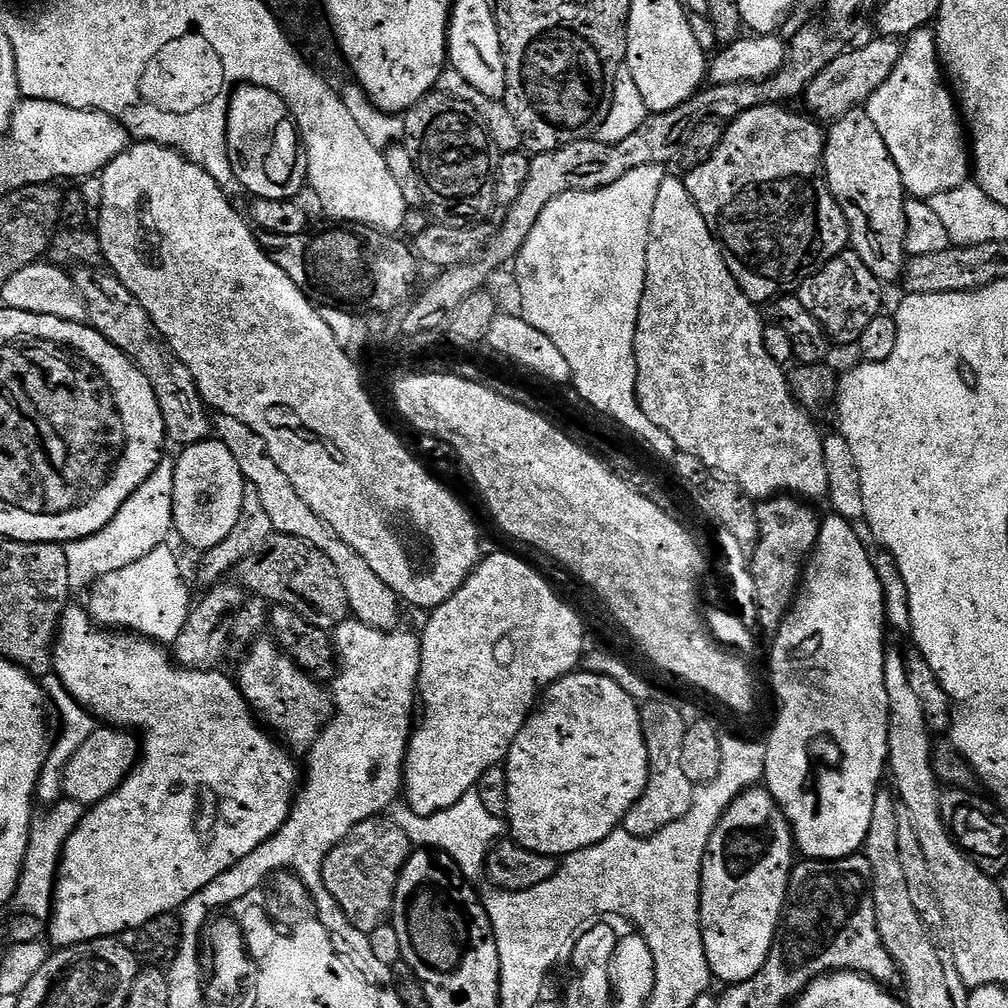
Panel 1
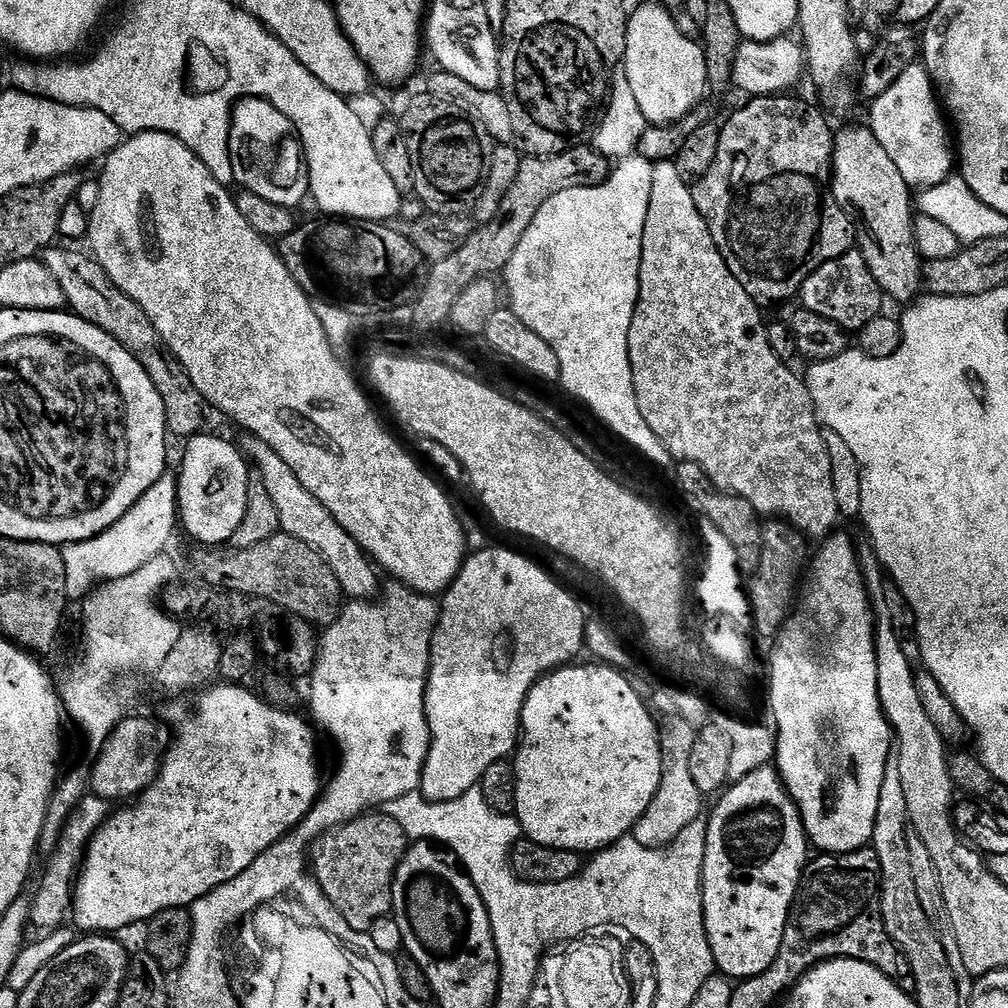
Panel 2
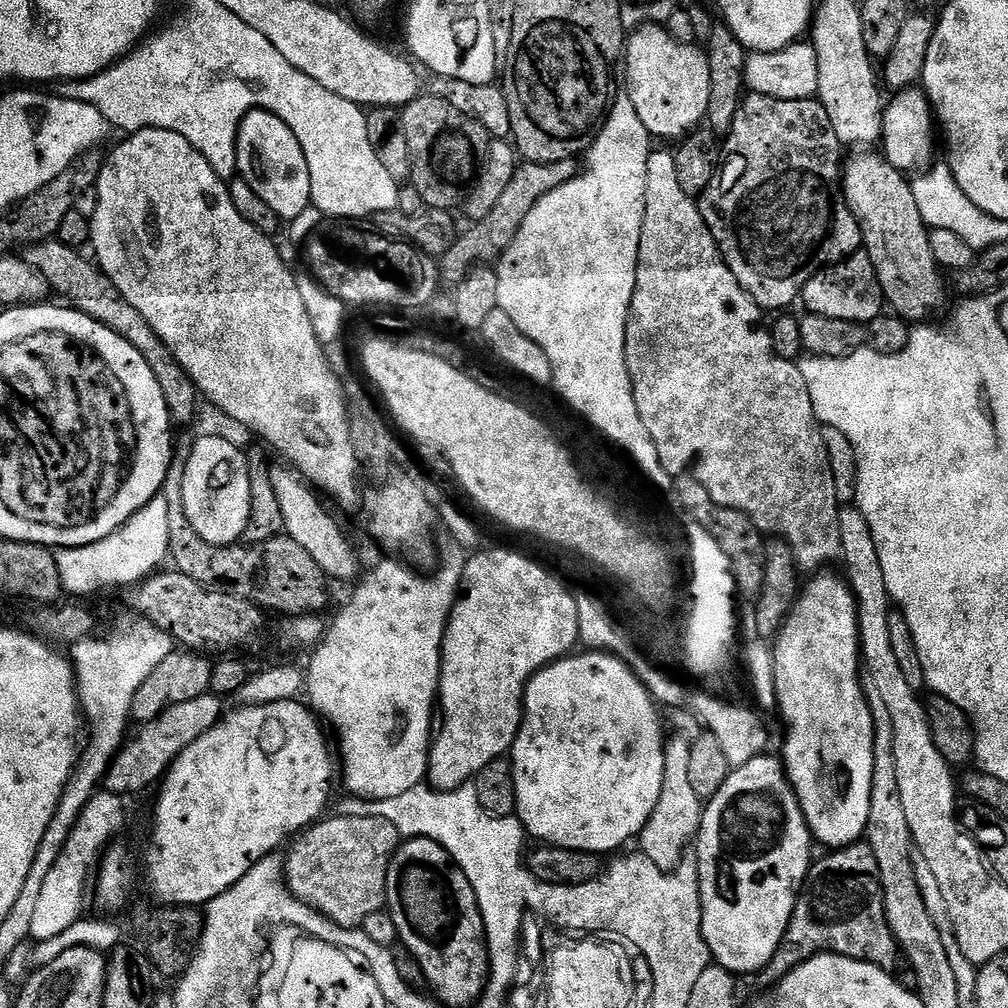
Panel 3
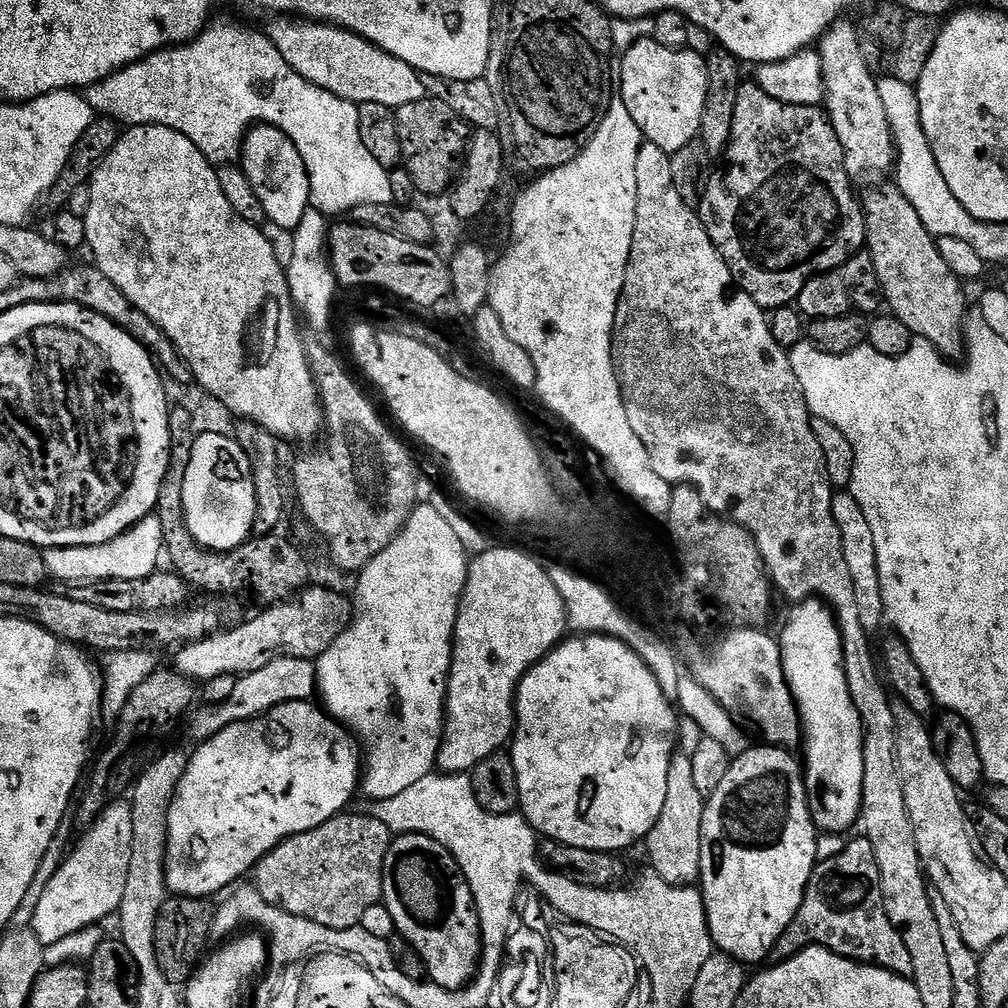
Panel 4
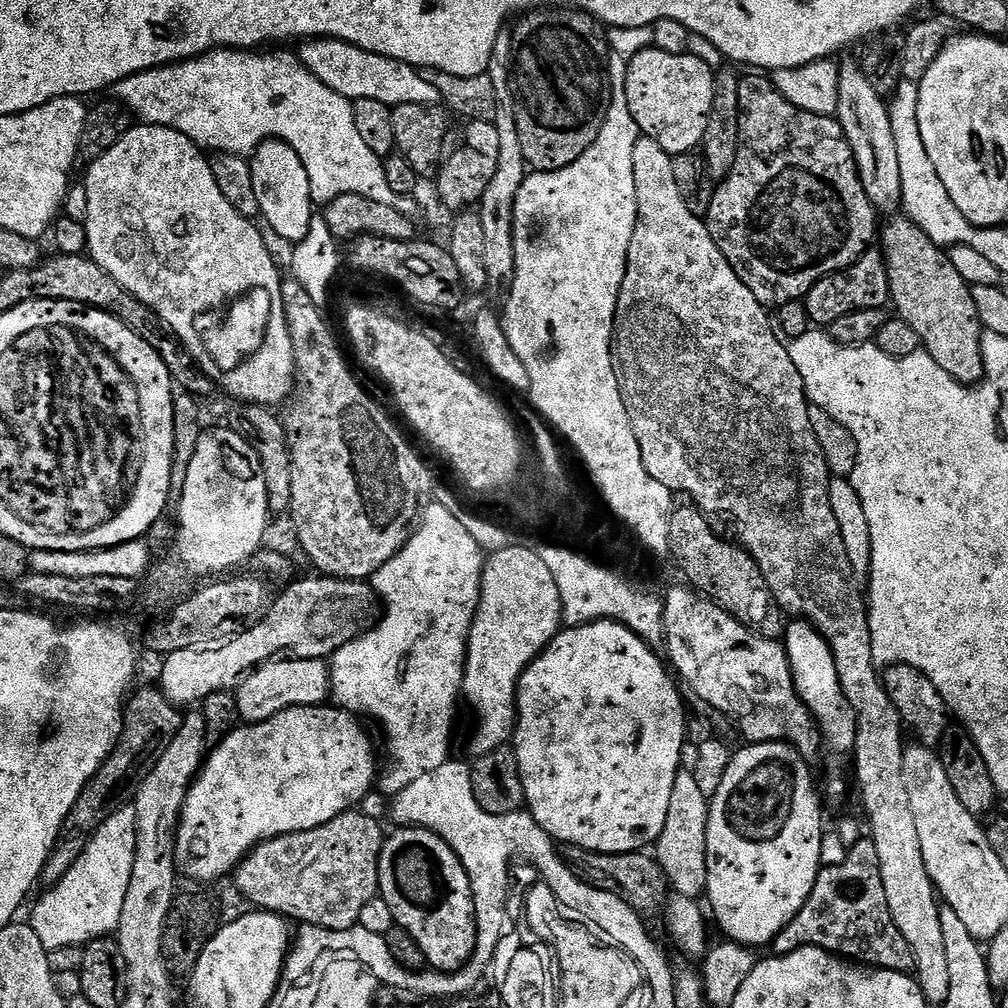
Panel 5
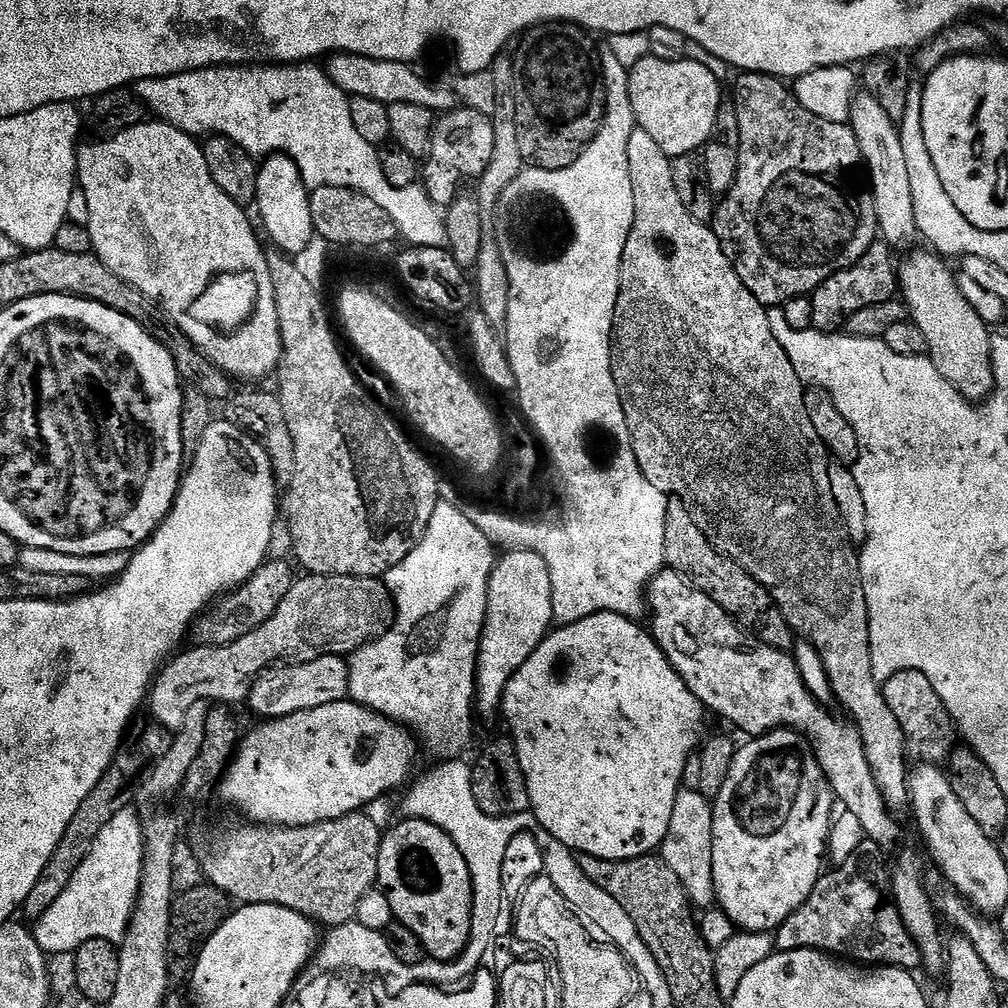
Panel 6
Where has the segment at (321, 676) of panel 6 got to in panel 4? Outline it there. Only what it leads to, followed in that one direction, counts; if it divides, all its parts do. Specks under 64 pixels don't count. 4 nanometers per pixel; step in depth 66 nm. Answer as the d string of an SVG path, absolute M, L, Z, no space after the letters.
M283 656L271 660L262 670L247 672L237 679L234 695L221 704L204 704L191 713L188 724L188 736L195 742L203 742L214 734L218 734L226 726L237 724L243 720L253 720L255 716L262 716L279 704L294 702L295 700L312 700L317 695L316 665L313 661L302 658Z

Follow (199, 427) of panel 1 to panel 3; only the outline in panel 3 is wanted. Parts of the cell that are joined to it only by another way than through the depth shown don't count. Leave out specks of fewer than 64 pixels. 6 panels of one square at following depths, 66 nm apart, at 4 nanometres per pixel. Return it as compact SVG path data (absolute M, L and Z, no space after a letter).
M58 239L44 240L41 243L29 245L22 254L22 259L32 268L38 270L46 278L49 287L68 298L71 307L77 311L102 322L107 328L114 330L120 337L126 338L128 342L147 362L158 378L169 414L175 425L191 425L196 417L196 403L198 393L192 379L182 370L181 366L172 357L172 352L166 346L158 334L155 334L146 318L139 313L138 308L131 306L121 296L121 292L110 282L109 278L101 269L88 257L82 257L79 249L66 246Z

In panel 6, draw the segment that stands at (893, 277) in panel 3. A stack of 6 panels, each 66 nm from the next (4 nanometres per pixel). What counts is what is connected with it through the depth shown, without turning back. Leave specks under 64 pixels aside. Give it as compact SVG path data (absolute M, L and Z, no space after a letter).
M932 250L926 252L916 252L908 261L901 263L898 268L898 292L902 297L905 306L908 308L908 314L912 323L922 330L926 338L928 347L928 356L932 365L962 394L966 399L973 402L983 402L992 395L996 388L996 379L994 378L994 362L992 361L992 337L990 325L982 322L978 314L974 311L974 306L966 302L965 295L960 289L960 282L957 273L952 273L952 268L944 256L937 254Z

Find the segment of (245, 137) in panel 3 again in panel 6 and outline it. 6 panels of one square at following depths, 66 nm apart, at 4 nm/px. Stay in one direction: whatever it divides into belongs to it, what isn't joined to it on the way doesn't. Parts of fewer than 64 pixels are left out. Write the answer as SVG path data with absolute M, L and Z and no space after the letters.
M273 154L259 165L258 194L254 205L260 211L260 220L283 255L295 258L310 246L316 236L314 222L310 218L310 190L304 184L298 166L288 156Z

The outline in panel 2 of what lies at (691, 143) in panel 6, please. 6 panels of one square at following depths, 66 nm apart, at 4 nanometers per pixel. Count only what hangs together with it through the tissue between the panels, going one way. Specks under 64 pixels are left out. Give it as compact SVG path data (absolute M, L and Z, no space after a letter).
M642 2L638 10L629 15L623 63L640 110L647 123L652 126L676 124L681 118L692 113L705 99L704 92L709 91L703 47L695 39L682 34L676 25L675 15L663 3L660 4Z

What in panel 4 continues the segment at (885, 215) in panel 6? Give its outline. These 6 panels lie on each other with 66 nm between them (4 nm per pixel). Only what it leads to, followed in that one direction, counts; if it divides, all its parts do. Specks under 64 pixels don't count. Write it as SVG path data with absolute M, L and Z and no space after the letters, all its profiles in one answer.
M844 23L833 24L818 41L826 111L834 126L834 134L838 134L838 142L842 142L849 176L853 181L865 180L868 186L872 186L875 180L893 171L896 142L892 139L892 127L886 118L886 106L882 106L882 94L878 94L877 77L872 75L870 66L866 66L866 58L862 58L857 25Z

